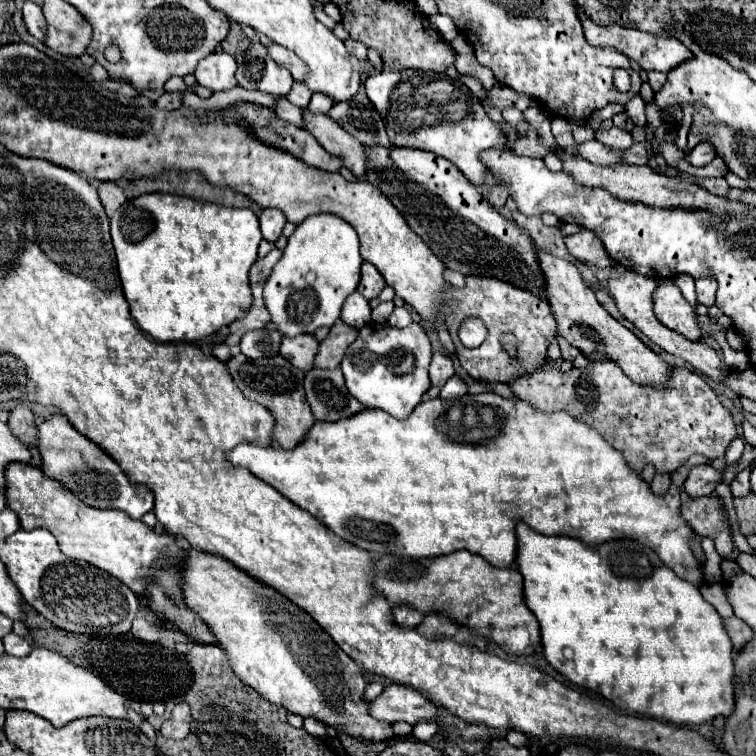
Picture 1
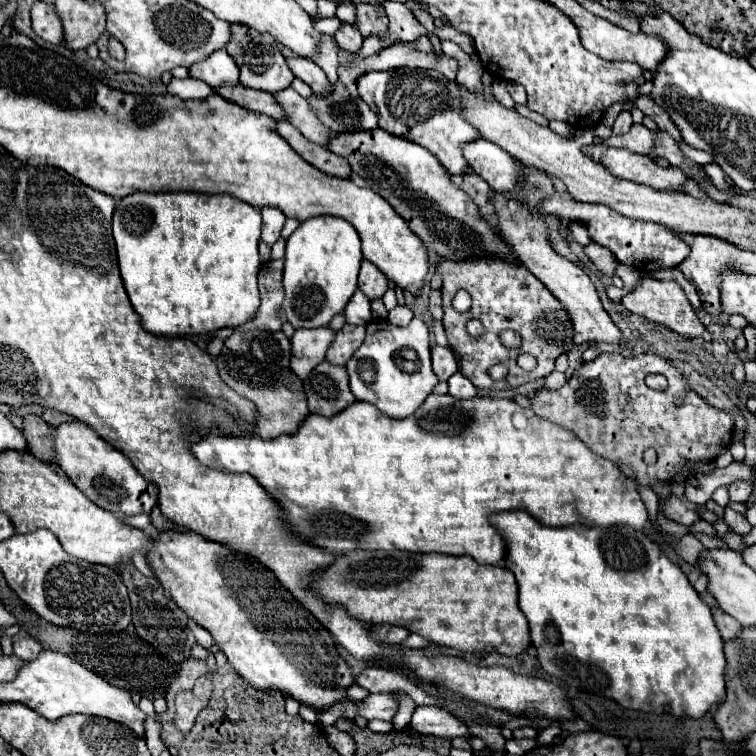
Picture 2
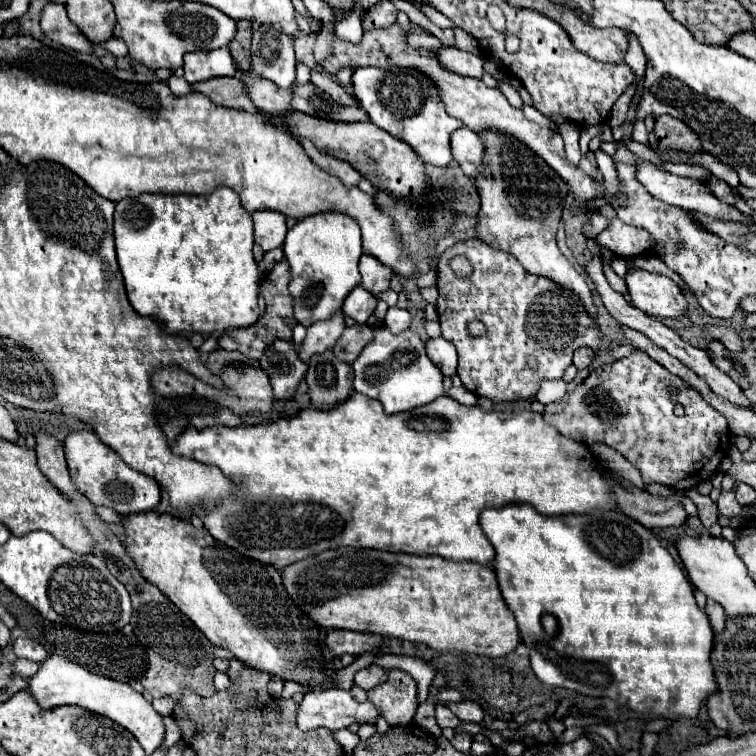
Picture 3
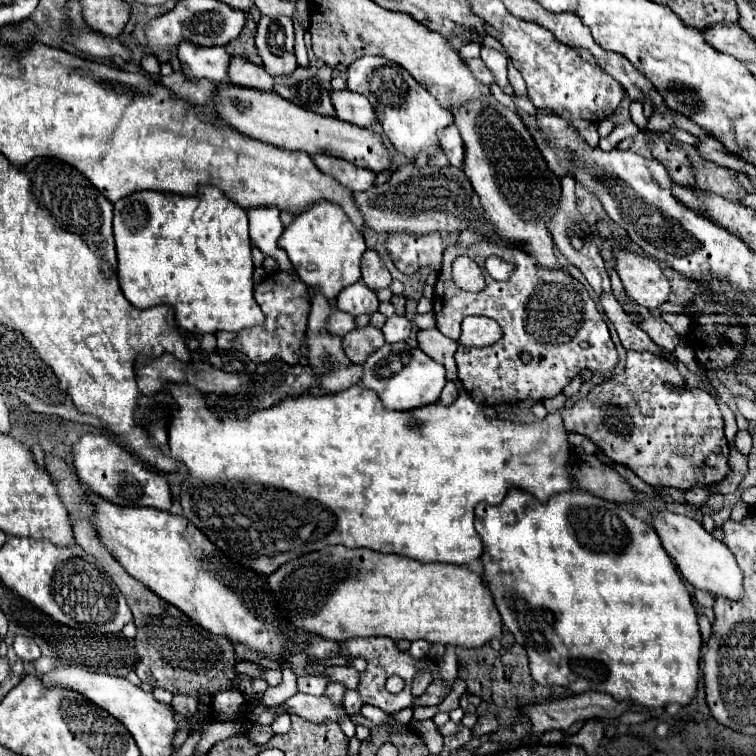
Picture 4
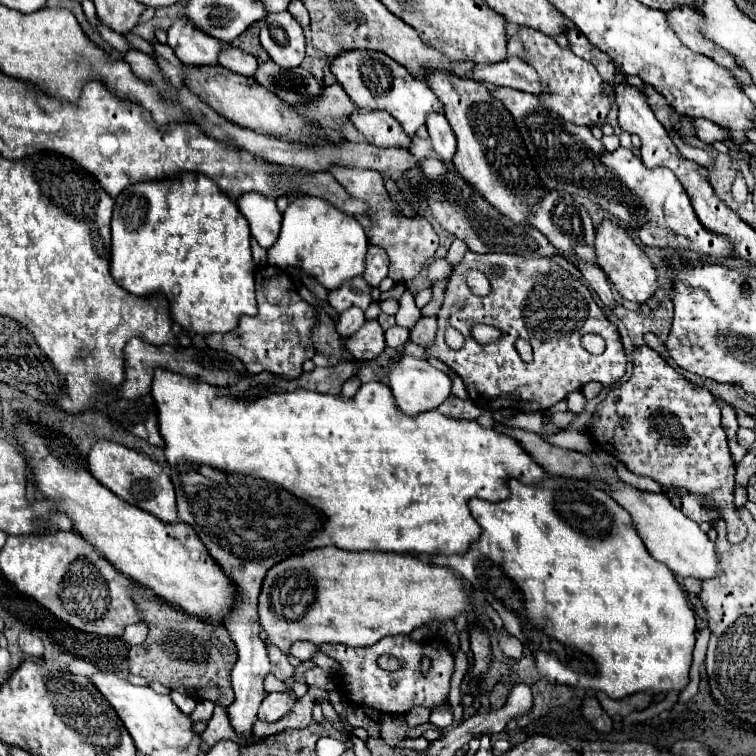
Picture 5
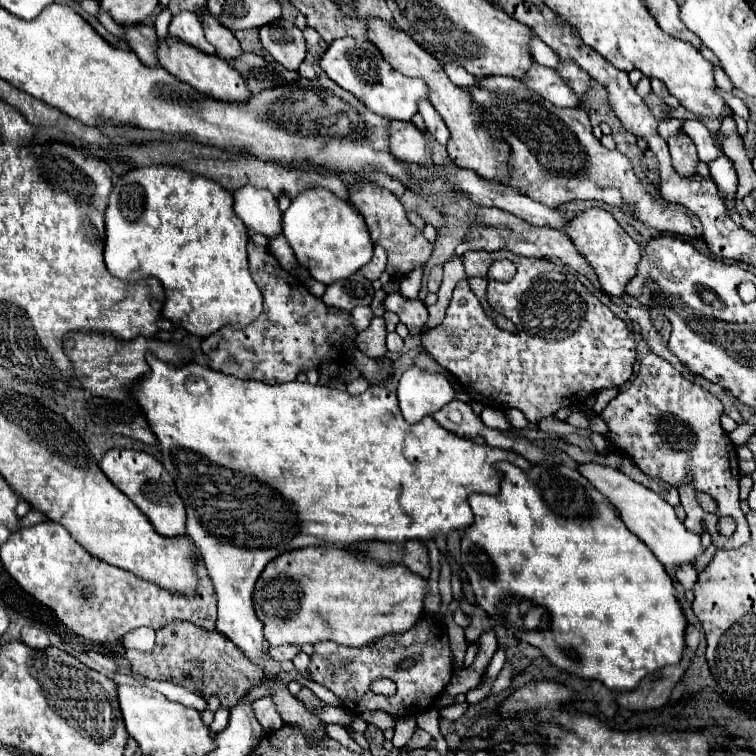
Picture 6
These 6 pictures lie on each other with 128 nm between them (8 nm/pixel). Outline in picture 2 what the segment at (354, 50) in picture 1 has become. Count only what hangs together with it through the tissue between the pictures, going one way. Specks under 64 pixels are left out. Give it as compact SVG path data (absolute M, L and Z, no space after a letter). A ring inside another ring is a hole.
M342 24L340 30L334 34L338 46L348 52L358 52L363 44L364 36L354 27L354 24Z

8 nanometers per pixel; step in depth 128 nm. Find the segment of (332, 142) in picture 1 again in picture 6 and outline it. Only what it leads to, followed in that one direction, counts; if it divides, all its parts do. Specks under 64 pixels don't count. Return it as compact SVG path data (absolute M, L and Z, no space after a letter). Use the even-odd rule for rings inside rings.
M198 8L196 14L198 14L200 24L204 26L206 38L212 42L212 46L216 48L216 54L218 54L222 60L232 60L234 56L240 54L242 48L240 48L236 36L234 36L228 28L224 28L224 26L222 26L208 10L204 10L204 8Z

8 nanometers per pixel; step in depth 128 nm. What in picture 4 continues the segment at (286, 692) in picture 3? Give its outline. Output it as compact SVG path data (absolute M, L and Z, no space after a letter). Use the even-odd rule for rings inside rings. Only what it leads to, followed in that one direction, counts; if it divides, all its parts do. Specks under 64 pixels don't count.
M325 674L306 675L297 679L299 690L302 693L308 693L314 696L324 694L326 686L329 684L328 677ZM280 712L270 726L275 734L285 734L289 732L291 728L290 715Z

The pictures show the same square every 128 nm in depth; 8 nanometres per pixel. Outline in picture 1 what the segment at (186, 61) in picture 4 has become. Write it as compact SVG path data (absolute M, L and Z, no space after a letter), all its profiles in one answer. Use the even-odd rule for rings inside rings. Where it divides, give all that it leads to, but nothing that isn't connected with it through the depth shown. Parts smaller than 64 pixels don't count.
M216 50L208 58L198 62L194 76L200 86L210 88L212 92L220 92L220 90L230 90L238 84L234 72L236 72L236 60L230 54Z

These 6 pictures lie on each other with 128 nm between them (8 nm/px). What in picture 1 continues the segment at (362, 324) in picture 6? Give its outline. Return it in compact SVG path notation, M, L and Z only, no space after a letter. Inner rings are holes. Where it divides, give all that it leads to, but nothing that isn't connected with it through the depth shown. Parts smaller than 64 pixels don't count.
M298 334L294 338L284 336L280 354L302 372L308 372L314 366L318 348L320 348L320 340L316 340L314 334Z

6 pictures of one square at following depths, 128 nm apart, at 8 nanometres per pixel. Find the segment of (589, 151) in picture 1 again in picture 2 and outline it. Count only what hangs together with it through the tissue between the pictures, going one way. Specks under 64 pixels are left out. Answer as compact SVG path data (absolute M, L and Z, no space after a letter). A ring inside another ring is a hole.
M610 148L608 154L602 158L602 164L614 176L620 176L624 180L640 182L654 190L684 192L684 180L687 178L684 172L674 166L664 170L648 156L638 156L620 148Z

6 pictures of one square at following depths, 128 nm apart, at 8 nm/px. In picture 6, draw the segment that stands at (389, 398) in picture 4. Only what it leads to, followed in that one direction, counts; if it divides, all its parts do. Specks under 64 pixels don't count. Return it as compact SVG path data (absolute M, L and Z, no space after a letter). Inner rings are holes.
M412 366L398 382L398 402L408 424L416 424L424 416L432 416L454 399L471 402L466 392L454 392L454 386L448 382L448 378L438 372L430 374L418 366Z

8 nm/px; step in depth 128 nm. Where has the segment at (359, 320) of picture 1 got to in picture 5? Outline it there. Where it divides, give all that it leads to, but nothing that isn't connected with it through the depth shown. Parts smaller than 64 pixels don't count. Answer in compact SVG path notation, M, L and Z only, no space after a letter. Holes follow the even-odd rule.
M356 276L356 278L344 282L340 288L330 290L328 292L328 302L336 312L344 312L352 306L358 306L358 308L366 310L368 304L372 302L370 286L364 282L362 276Z

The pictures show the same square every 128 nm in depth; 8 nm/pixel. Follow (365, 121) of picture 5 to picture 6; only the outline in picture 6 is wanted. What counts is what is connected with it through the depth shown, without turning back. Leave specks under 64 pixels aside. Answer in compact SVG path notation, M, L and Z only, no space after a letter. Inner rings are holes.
M392 122L390 124L390 148L392 154L410 164L432 168L432 150L426 134L418 130L412 122Z

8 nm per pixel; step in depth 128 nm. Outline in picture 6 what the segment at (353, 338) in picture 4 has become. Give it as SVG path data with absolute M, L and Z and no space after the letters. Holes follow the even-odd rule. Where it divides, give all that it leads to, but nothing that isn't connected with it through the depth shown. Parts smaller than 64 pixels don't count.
M374 318L366 330L358 332L356 346L368 358L382 358L386 354L386 322L384 322L384 318Z

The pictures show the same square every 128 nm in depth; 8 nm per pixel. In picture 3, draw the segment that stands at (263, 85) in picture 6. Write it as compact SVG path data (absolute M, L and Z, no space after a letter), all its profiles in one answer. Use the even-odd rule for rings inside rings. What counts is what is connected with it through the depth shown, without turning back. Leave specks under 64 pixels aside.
M292 84L292 108L310 116L320 116L336 122L364 122L368 114L362 108L344 108L336 104L326 92L320 92L314 84Z

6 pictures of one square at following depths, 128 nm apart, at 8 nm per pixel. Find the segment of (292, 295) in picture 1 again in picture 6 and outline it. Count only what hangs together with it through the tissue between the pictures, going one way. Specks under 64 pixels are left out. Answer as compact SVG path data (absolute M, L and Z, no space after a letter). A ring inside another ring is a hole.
M310 188L300 192L282 216L282 232L292 246L298 262L322 284L348 278L372 258L372 240L364 218L346 200L334 196L326 188Z

